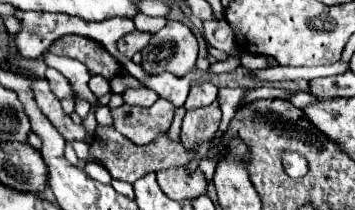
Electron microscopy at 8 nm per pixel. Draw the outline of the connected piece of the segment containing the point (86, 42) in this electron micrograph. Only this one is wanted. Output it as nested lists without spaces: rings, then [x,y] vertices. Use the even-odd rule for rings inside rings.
[[[80,35],[60,37],[58,41],[52,43],[48,51],[54,55],[78,59],[88,67],[92,75],[102,75],[106,79],[112,79],[114,75],[120,73],[120,63],[104,47],[100,47],[100,43],[88,37],[80,37]]]

